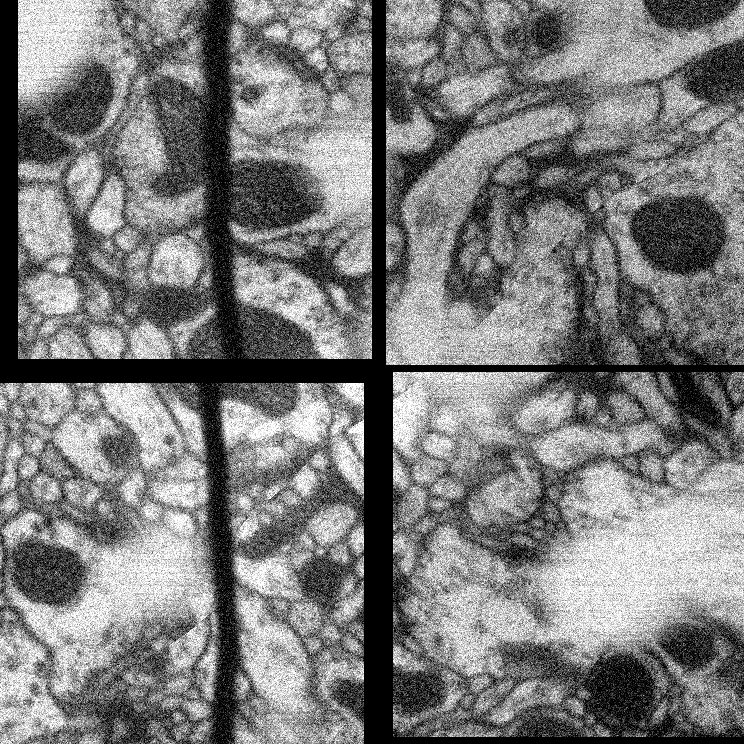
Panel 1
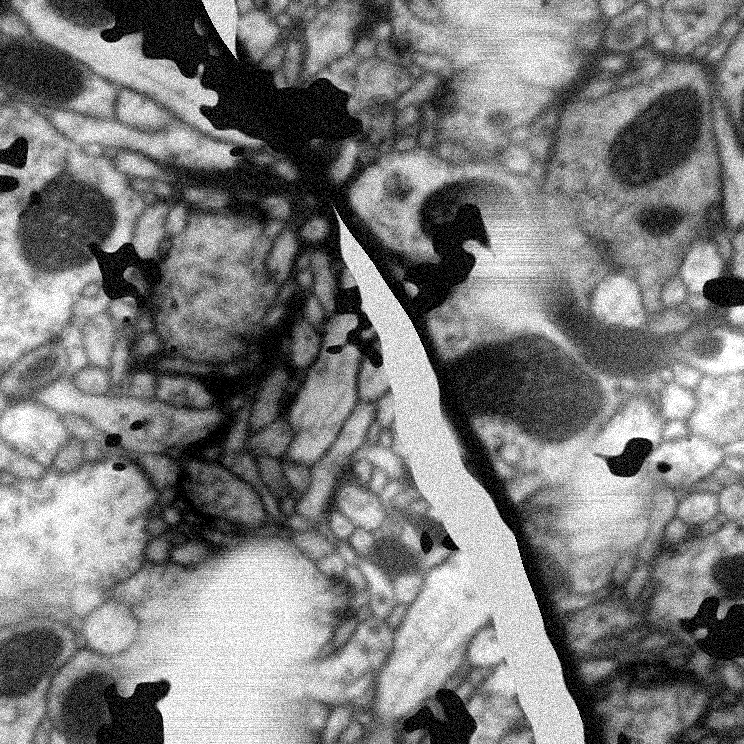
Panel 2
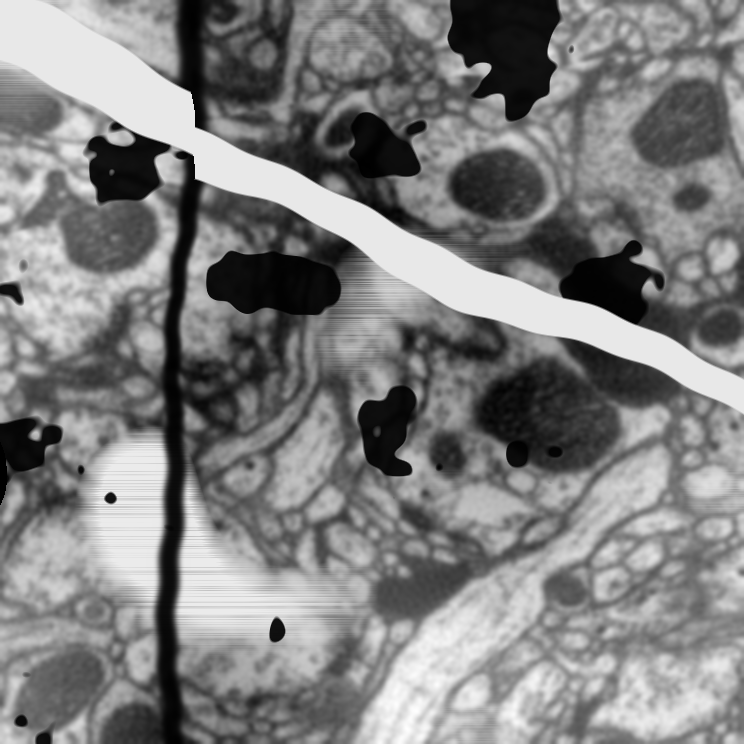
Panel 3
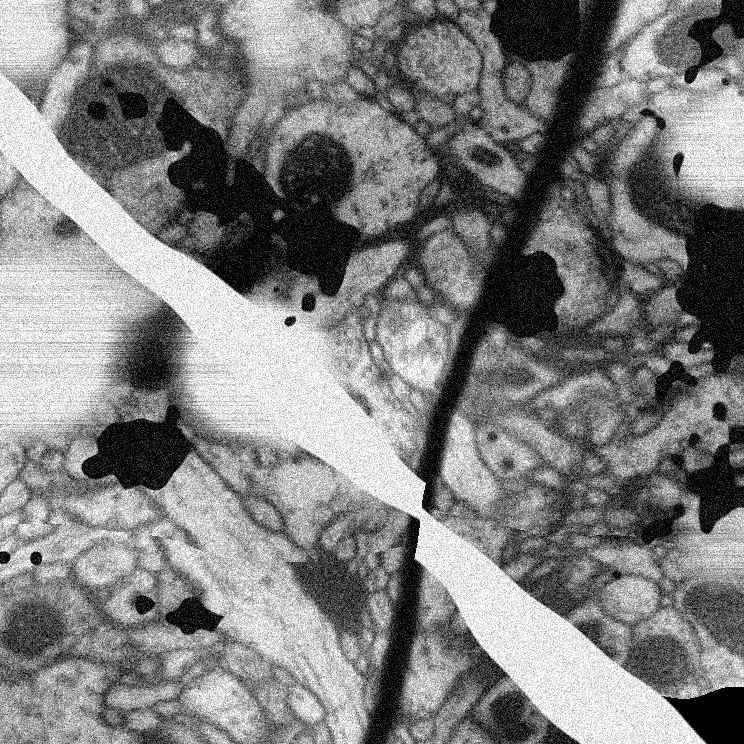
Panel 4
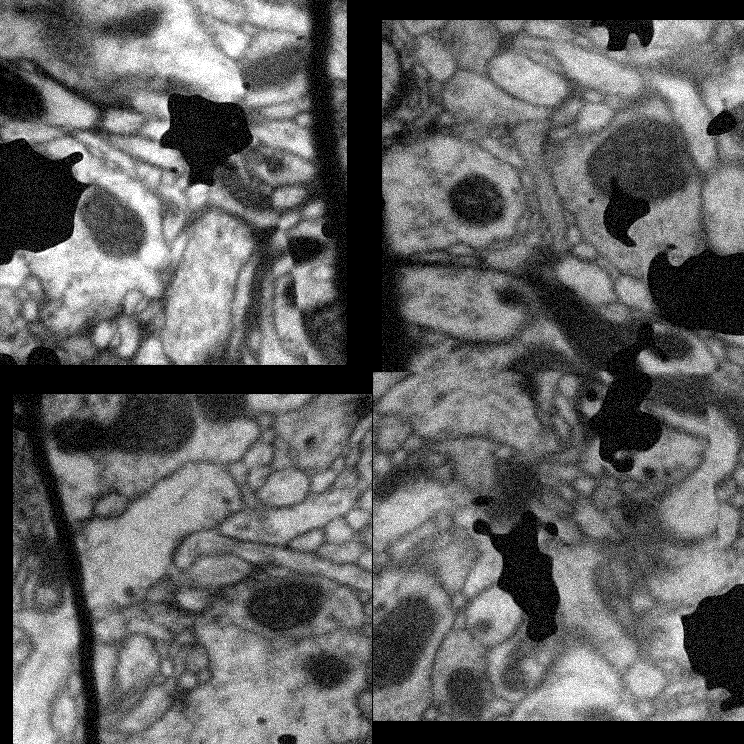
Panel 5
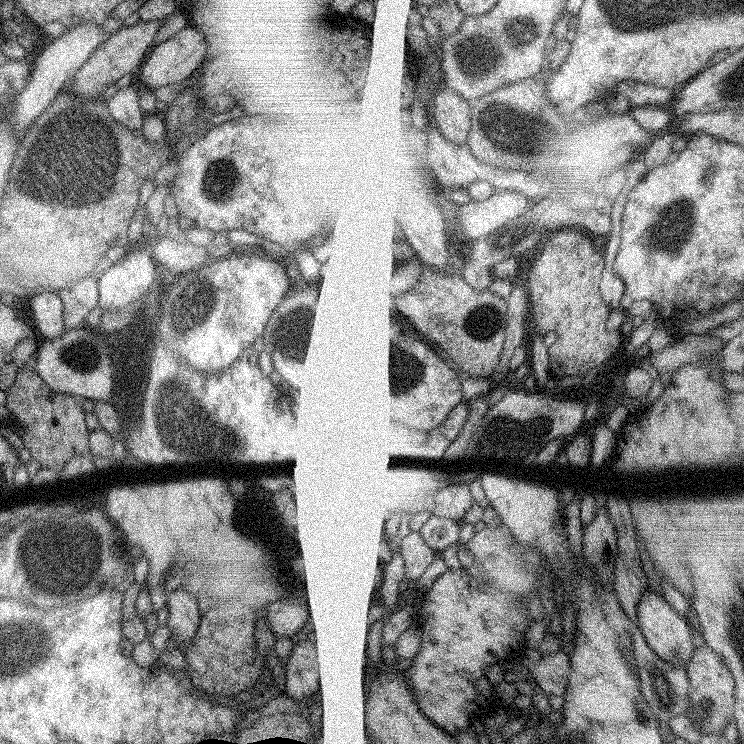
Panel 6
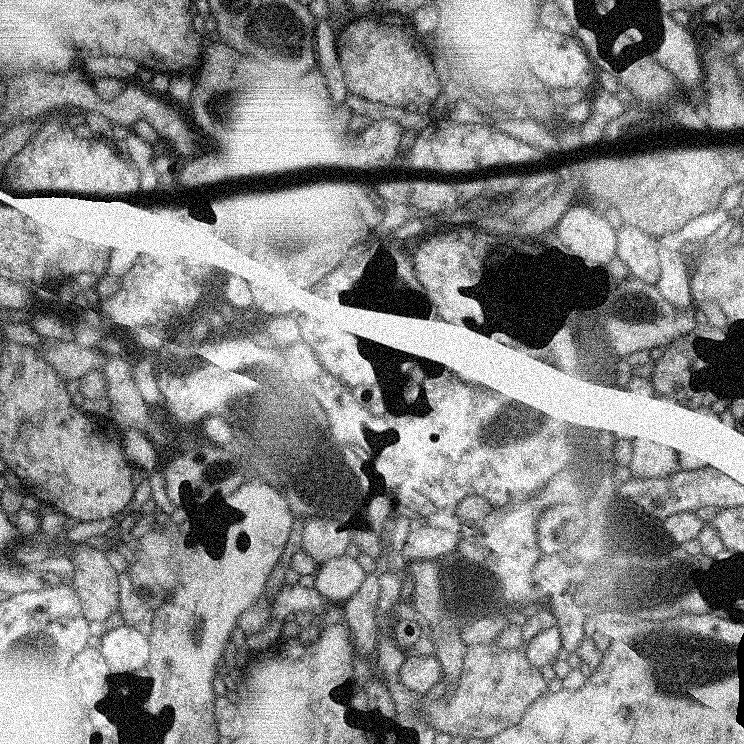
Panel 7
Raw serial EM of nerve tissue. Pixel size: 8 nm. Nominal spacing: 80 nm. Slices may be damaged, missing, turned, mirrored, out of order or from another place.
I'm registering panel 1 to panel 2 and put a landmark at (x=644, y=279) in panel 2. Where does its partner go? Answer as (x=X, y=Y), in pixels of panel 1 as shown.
(x=158, y=237)

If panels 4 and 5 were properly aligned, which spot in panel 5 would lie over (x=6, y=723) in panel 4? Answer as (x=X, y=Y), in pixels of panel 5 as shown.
(x=300, y=690)

